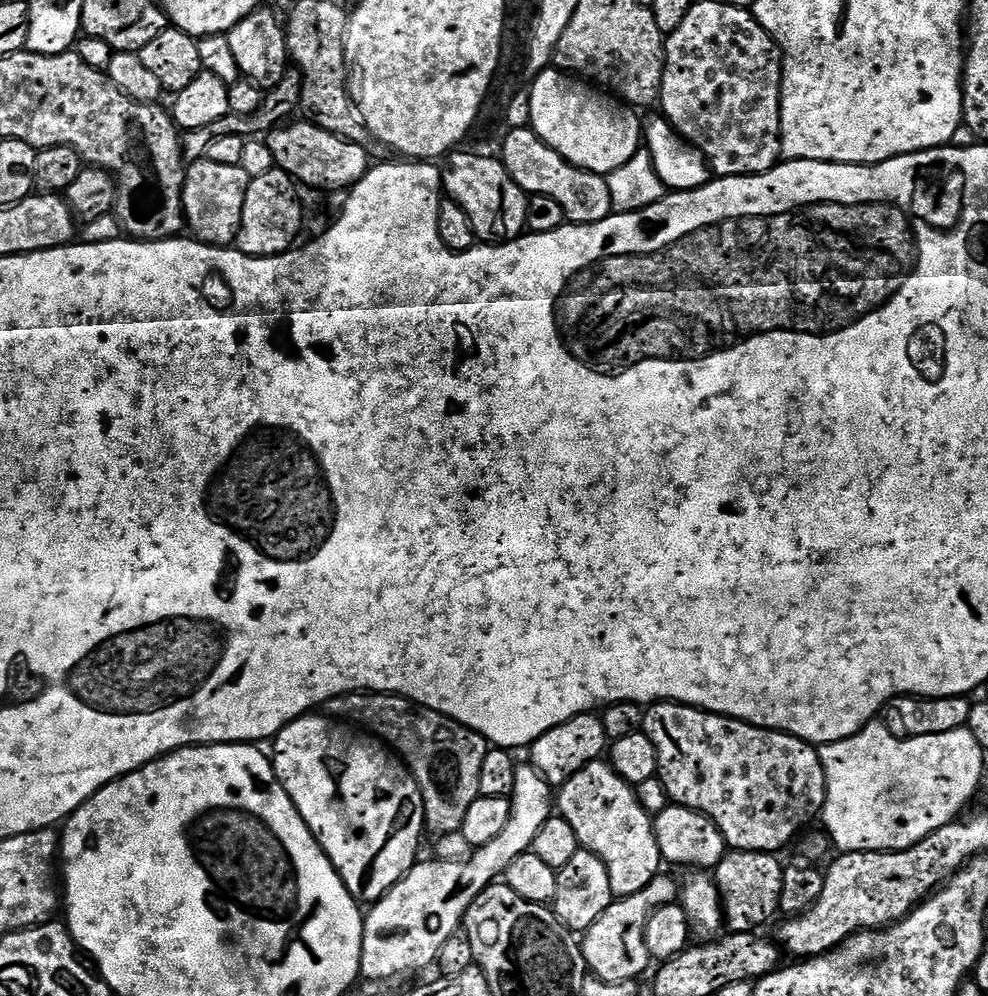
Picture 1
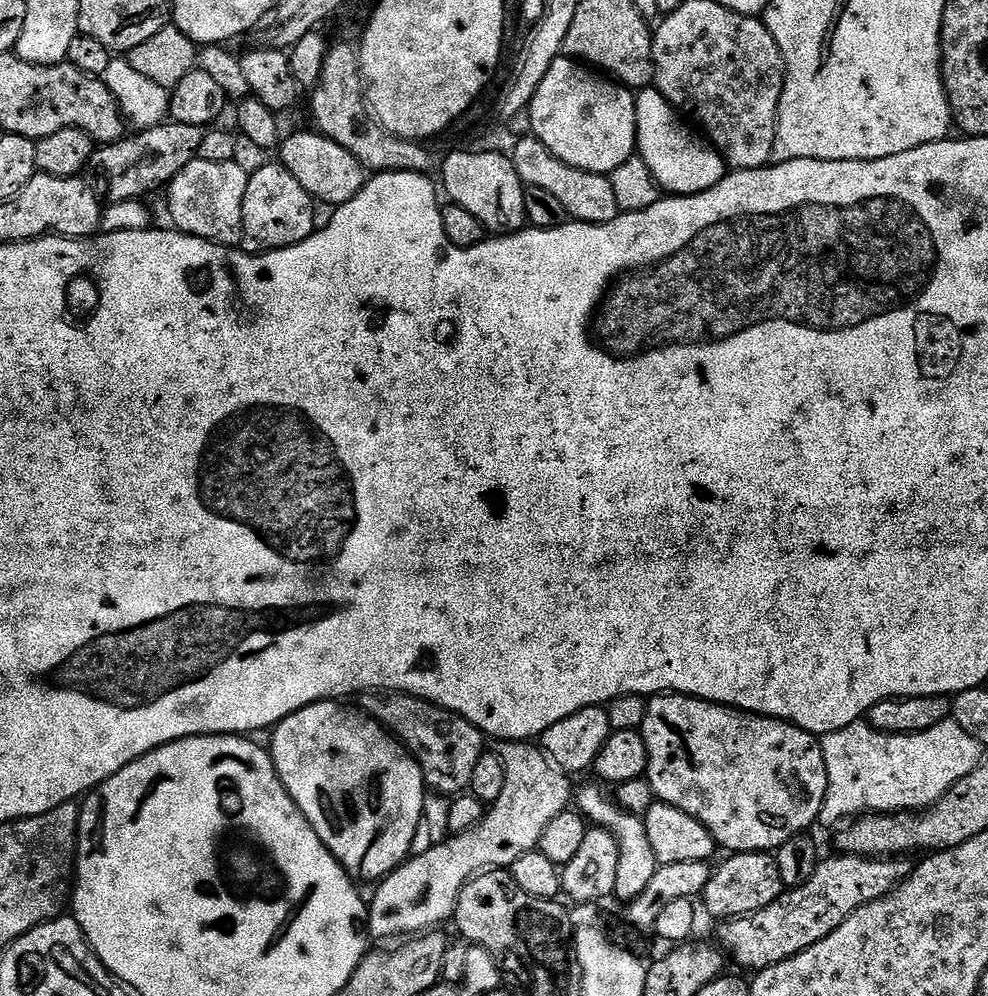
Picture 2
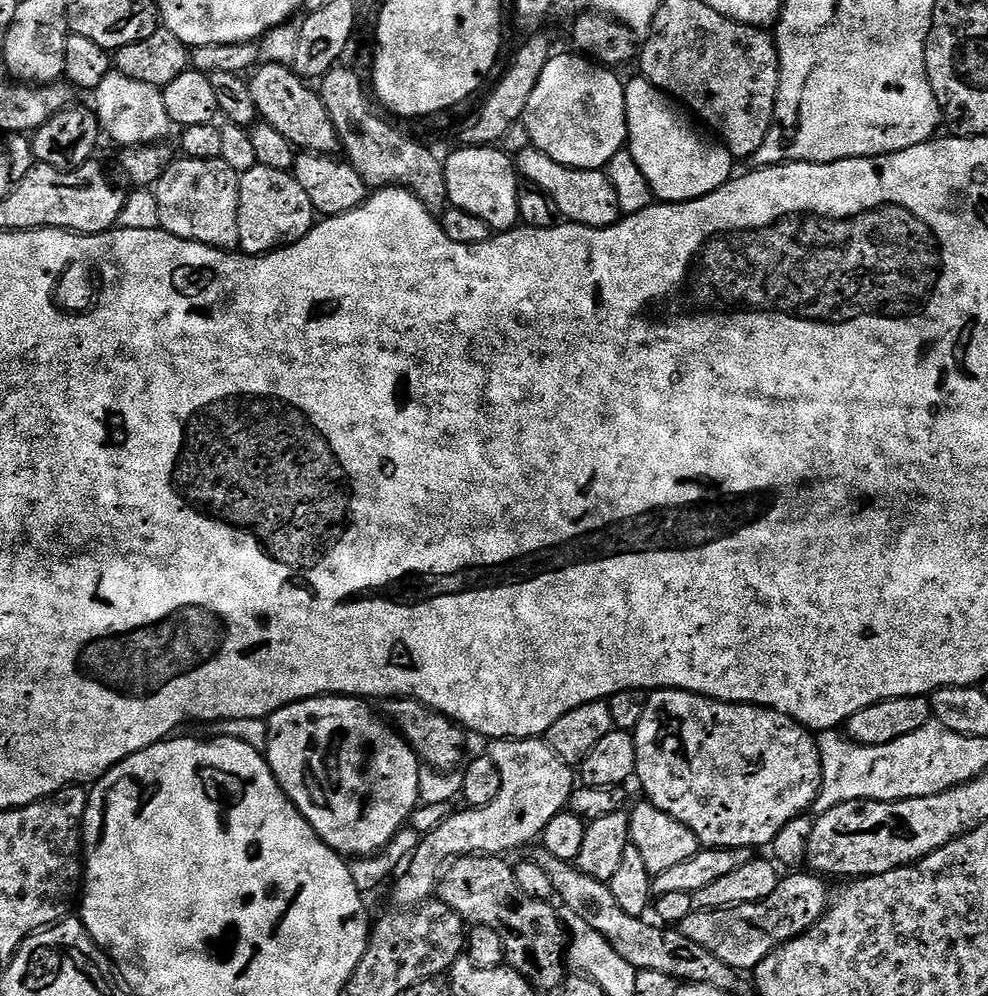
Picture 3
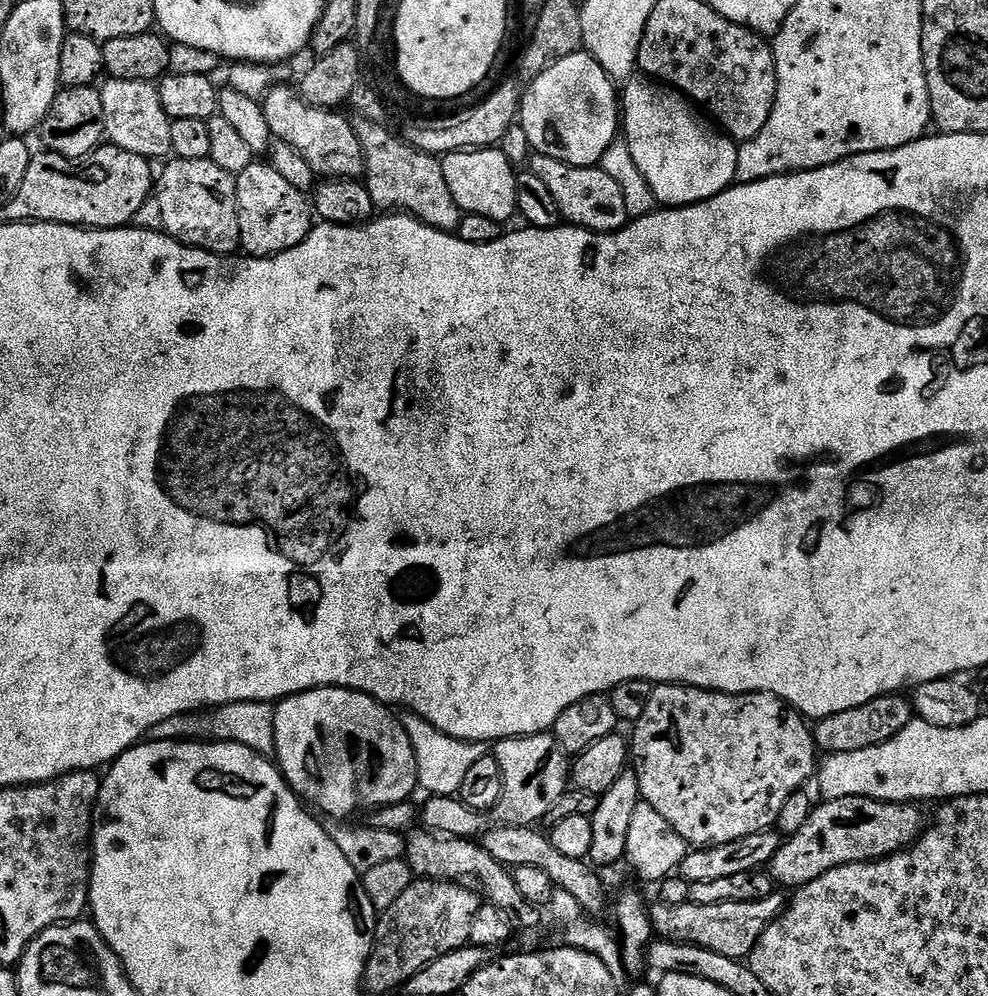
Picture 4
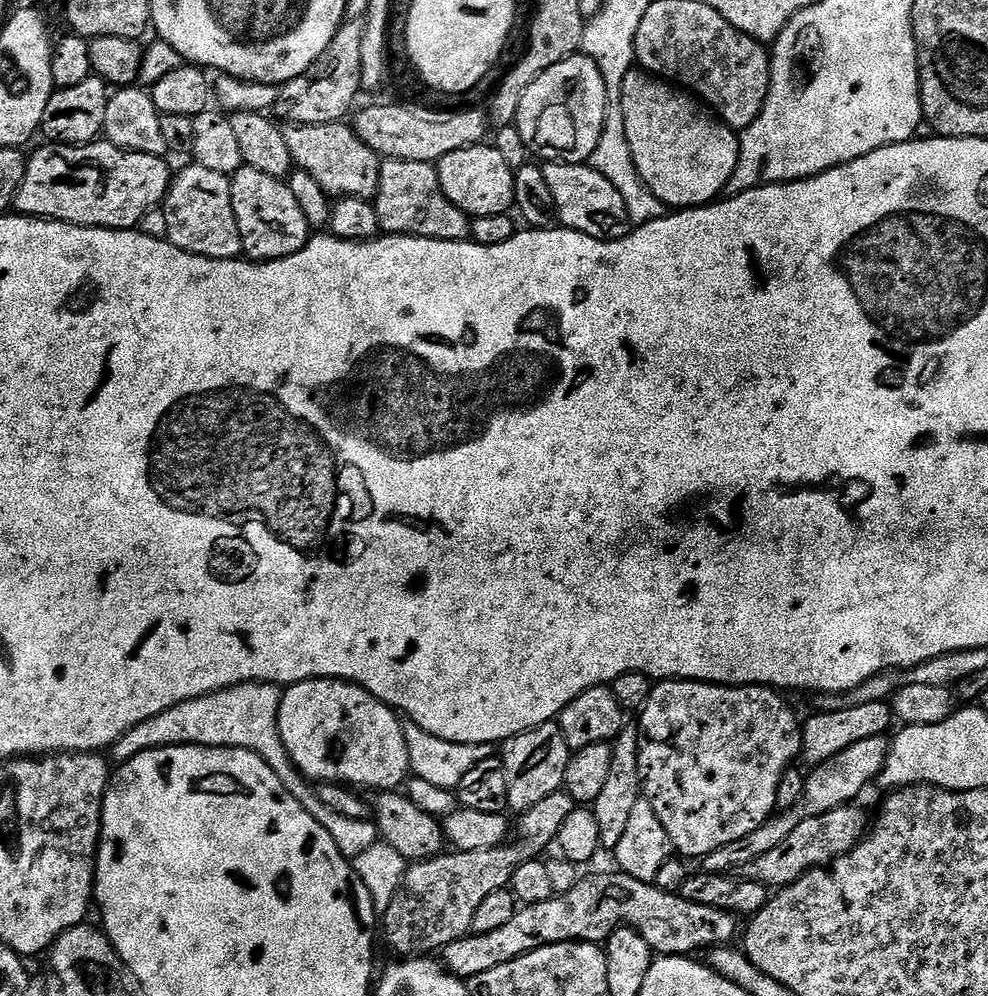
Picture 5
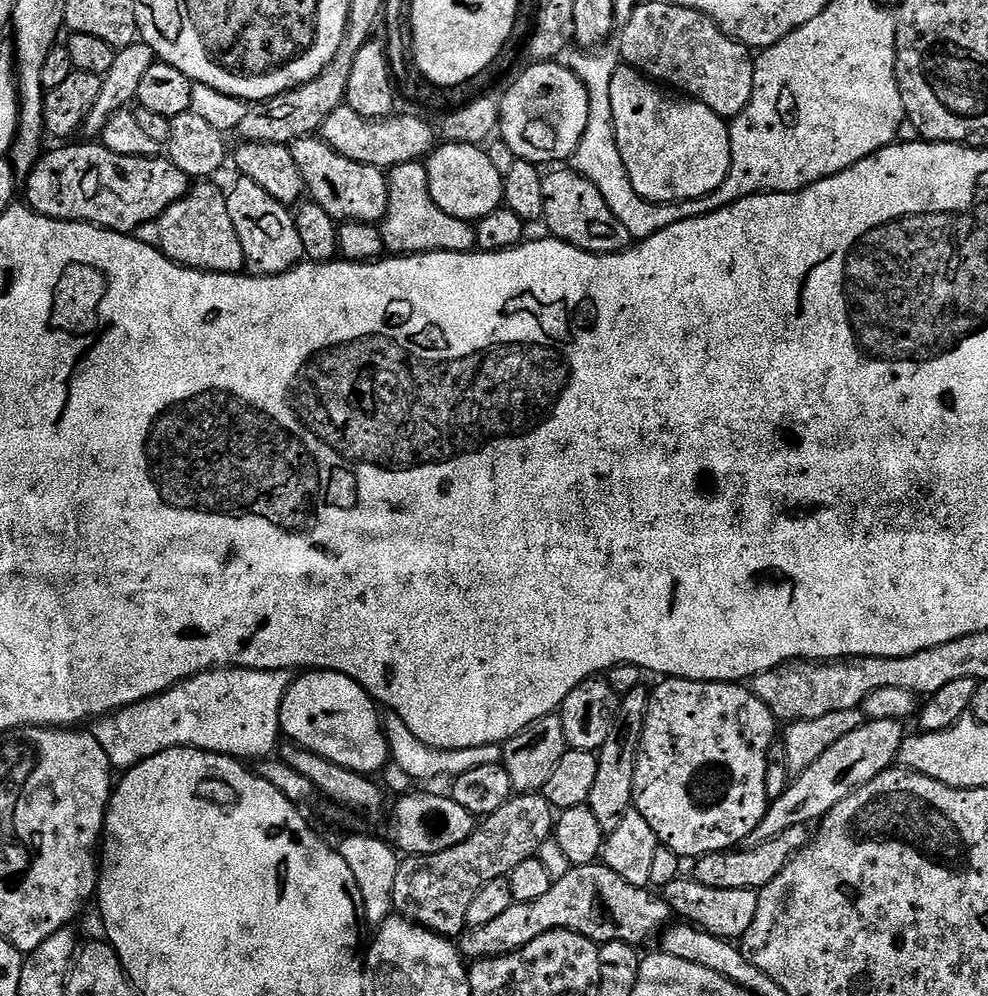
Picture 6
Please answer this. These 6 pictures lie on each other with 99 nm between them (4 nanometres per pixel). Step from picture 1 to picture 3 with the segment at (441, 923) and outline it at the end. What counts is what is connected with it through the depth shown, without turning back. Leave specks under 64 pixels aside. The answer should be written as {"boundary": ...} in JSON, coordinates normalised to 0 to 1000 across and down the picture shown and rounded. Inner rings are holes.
{"boundary":[[[554,742],[498,743],[496,749],[498,764],[508,777],[504,801],[500,801],[496,809],[459,814],[438,835],[428,836],[411,870],[400,881],[401,904],[405,907],[402,909],[420,910],[438,903],[450,865],[464,859],[514,857],[510,855],[536,846],[541,839],[544,842],[553,833],[557,821],[575,811],[581,790],[581,771],[555,748]]]}

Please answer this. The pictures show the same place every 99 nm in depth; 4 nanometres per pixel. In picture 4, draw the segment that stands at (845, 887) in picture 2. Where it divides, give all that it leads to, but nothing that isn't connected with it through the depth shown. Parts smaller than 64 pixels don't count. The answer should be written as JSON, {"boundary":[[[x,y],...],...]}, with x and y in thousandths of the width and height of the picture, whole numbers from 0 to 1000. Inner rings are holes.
{"boundary":[[[782,895],[780,900],[763,906],[727,906],[723,910],[710,908],[669,908],[659,909],[660,935],[667,943],[678,946],[694,946],[698,950],[711,950],[711,954],[723,954],[723,958],[732,958],[735,962],[756,965],[763,954],[767,942],[779,930],[781,925],[796,911],[795,897]]]}

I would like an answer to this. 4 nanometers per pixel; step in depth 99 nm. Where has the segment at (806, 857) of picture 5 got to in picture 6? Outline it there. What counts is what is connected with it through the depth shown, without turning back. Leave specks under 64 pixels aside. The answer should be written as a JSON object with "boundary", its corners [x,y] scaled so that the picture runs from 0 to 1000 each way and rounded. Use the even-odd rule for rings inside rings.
{"boundary":[[[804,829],[783,841],[773,843],[767,849],[758,851],[746,849],[735,855],[721,855],[718,859],[710,859],[703,864],[702,882],[715,890],[727,890],[735,894],[755,894],[756,892],[774,892],[801,865],[803,859],[818,848],[819,832],[815,829]]]}

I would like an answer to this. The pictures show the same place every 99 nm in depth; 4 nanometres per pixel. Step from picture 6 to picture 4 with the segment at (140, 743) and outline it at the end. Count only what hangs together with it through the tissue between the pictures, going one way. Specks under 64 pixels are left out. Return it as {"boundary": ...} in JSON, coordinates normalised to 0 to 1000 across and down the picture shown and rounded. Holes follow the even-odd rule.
{"boundary":[[[237,705],[236,707],[227,707],[223,711],[203,713],[197,717],[172,721],[168,725],[156,729],[152,739],[155,743],[180,743],[183,745],[198,745],[203,741],[210,741],[215,745],[244,747],[264,757],[275,757],[279,754],[278,720],[279,716],[274,706]]]}

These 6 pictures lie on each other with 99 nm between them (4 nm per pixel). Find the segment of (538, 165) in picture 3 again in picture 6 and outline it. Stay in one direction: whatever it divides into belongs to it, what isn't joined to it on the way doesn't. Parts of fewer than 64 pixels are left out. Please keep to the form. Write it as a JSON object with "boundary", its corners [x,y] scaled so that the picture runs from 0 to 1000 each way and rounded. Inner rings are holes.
{"boundary":[[[582,171],[563,173],[553,181],[555,203],[551,208],[550,220],[564,241],[592,249],[595,253],[631,253],[641,248],[637,222],[624,217],[616,205],[615,198],[596,177]]]}

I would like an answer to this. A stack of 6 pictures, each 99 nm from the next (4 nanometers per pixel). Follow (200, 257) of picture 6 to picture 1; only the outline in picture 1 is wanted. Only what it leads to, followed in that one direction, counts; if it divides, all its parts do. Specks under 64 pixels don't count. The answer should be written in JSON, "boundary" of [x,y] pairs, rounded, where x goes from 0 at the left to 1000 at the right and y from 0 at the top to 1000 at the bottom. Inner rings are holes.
{"boundary":[[[210,159],[195,161],[186,174],[184,207],[191,230],[195,229],[197,240],[204,245],[229,249],[239,244],[239,236],[245,227],[245,207],[249,204],[249,191],[253,178],[242,165],[225,167]]]}

